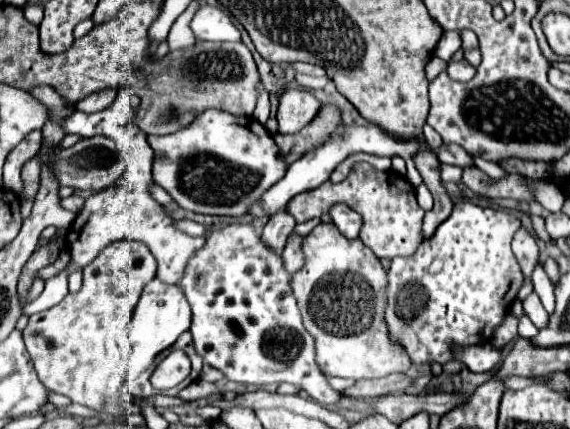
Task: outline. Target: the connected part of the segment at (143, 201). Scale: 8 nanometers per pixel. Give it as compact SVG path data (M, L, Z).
M122 87L118 91L116 101L108 109L96 111L96 113L76 111L70 117L66 117L66 121L64 121L66 133L78 133L82 137L104 135L104 137L110 137L112 141L116 141L118 149L122 149L122 153L126 157L128 167L126 167L126 177L122 177L122 183L112 185L110 189L104 189L104 191L92 195L90 199L86 199L84 209L88 213L88 221L84 225L80 225L80 229L78 229L78 217L76 217L76 221L68 229L68 237L66 237L68 245L70 245L70 253L72 253L70 265L60 275L48 279L44 291L34 301L30 301L22 307L22 313L28 317L58 305L68 293L68 273L72 269L86 267L104 247L108 247L114 241L134 239L134 241L144 243L158 261L158 277L162 277L162 281L174 281L174 283L178 283L184 277L184 269L186 269L188 261L204 247L202 237L190 237L190 235L184 235L178 229L174 229L172 219L166 215L164 207L158 201L154 201L148 193L148 185L152 183L154 153L146 141L146 135L130 121L130 117L134 115L130 97L132 97L132 89Z

